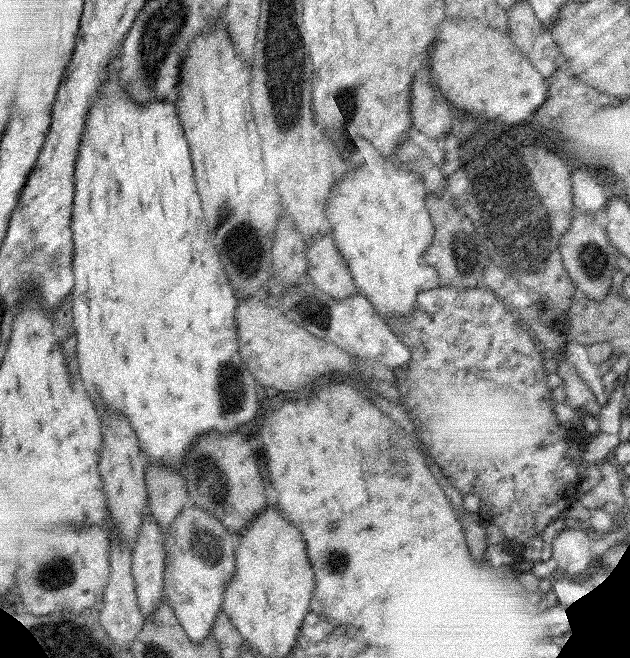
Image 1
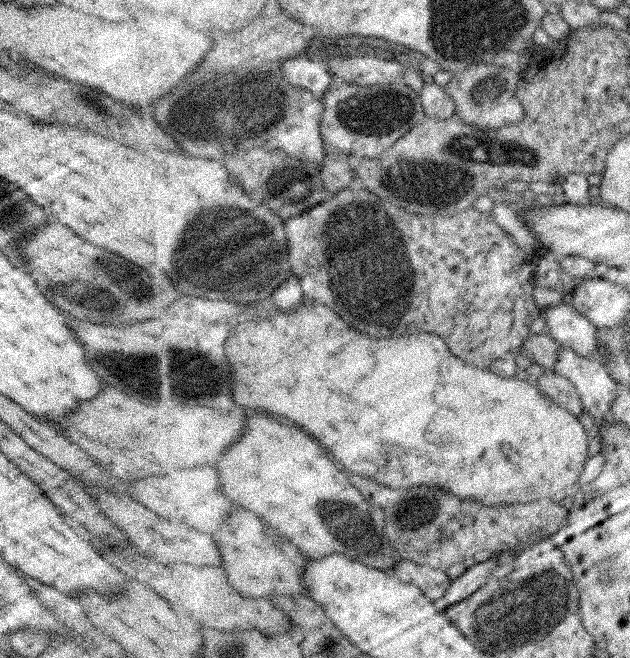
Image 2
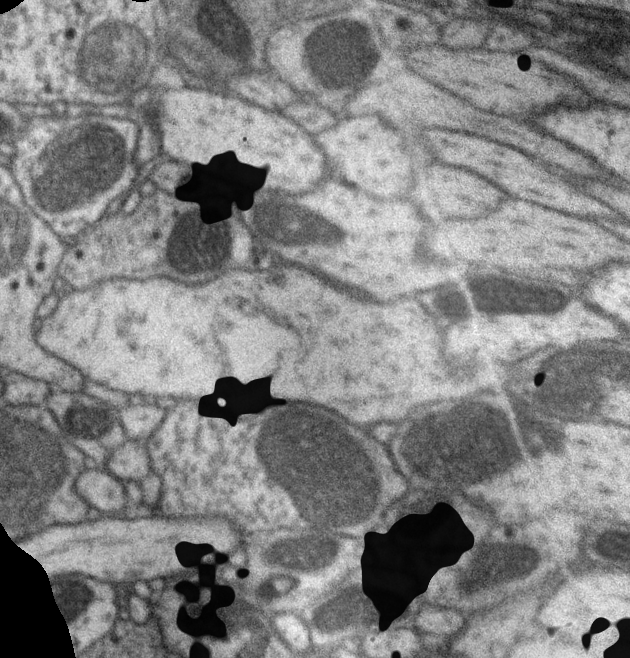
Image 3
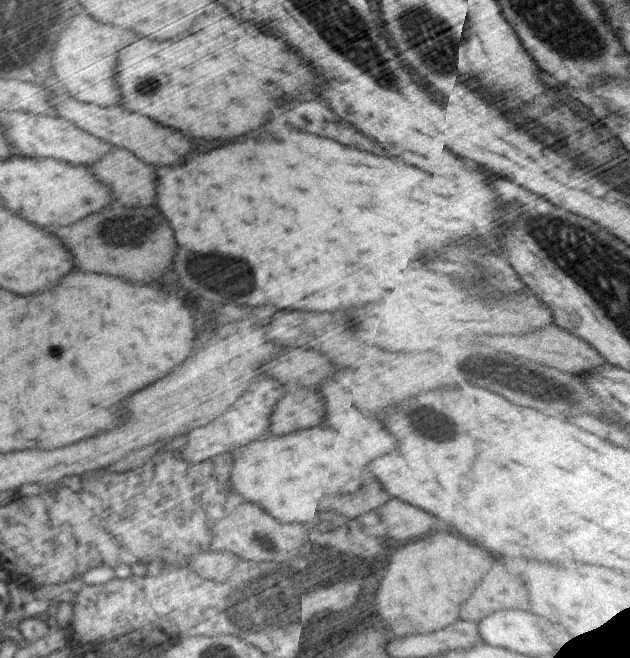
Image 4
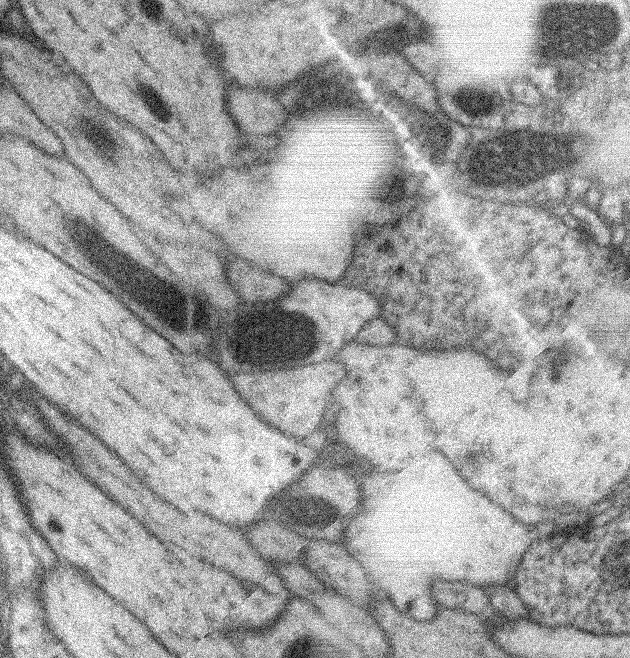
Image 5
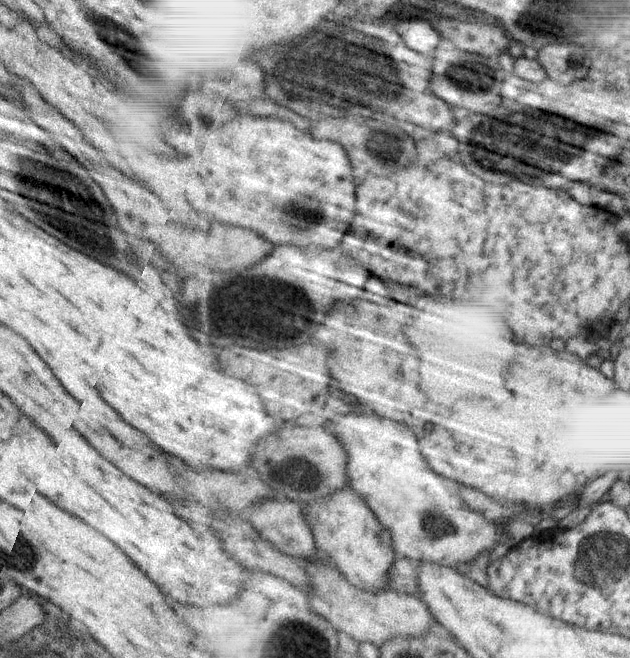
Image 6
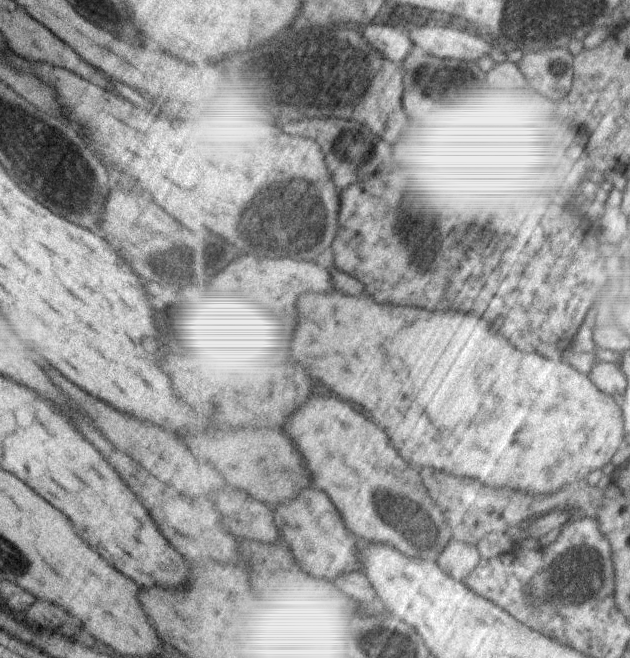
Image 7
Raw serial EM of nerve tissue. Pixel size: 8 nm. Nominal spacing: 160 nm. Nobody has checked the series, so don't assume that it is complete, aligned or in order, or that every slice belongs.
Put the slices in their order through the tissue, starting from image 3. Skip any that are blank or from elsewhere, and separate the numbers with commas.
3, 2, 7, 6, 5, 1, 4

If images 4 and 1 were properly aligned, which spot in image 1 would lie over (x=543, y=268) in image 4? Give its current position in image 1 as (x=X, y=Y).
(x=168, y=101)

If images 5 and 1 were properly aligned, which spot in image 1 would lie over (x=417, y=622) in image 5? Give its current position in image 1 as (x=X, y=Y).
(x=165, y=595)

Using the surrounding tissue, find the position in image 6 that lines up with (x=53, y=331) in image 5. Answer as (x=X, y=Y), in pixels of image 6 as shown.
(x=58, y=325)

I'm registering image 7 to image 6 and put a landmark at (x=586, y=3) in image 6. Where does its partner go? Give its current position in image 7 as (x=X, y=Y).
(x=581, y=14)

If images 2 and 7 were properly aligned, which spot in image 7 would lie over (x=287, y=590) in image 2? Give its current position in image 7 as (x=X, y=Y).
(x=307, y=551)

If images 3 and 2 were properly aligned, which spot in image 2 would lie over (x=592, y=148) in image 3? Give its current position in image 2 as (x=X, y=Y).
(x=5, y=492)

